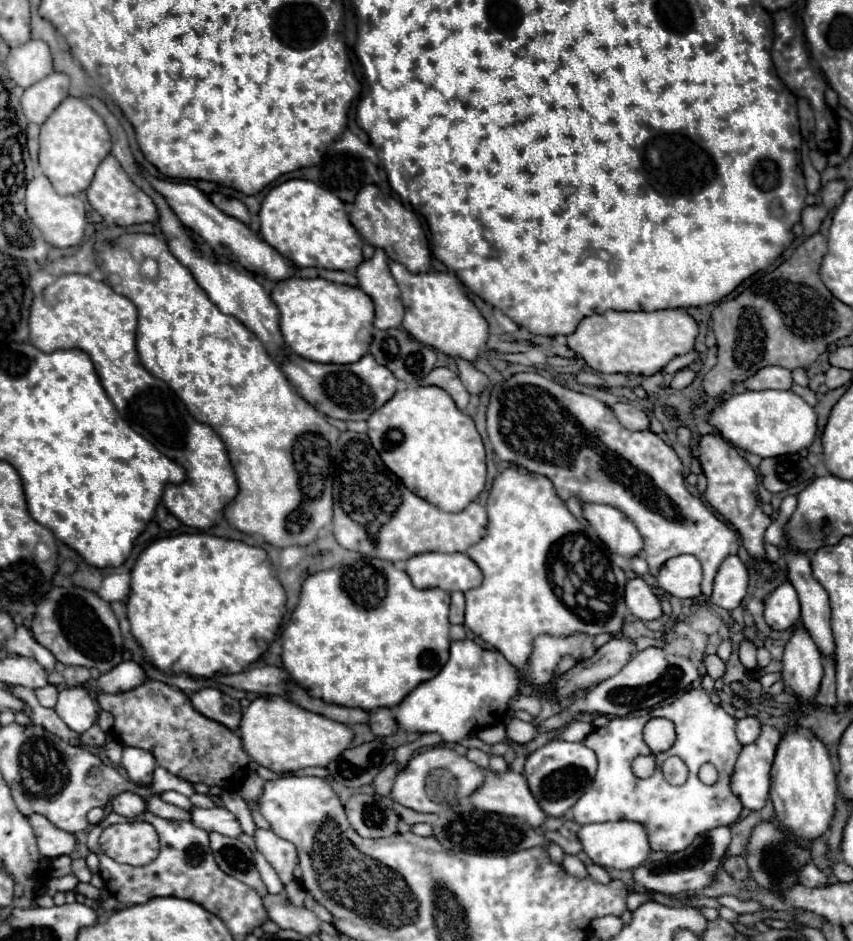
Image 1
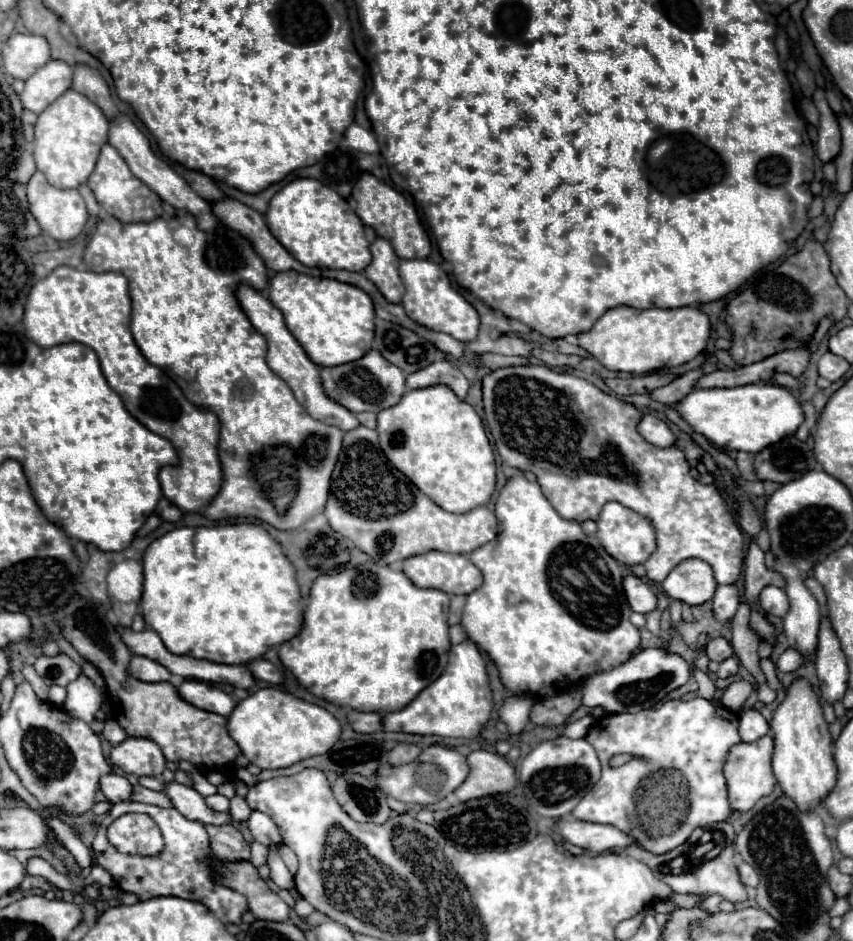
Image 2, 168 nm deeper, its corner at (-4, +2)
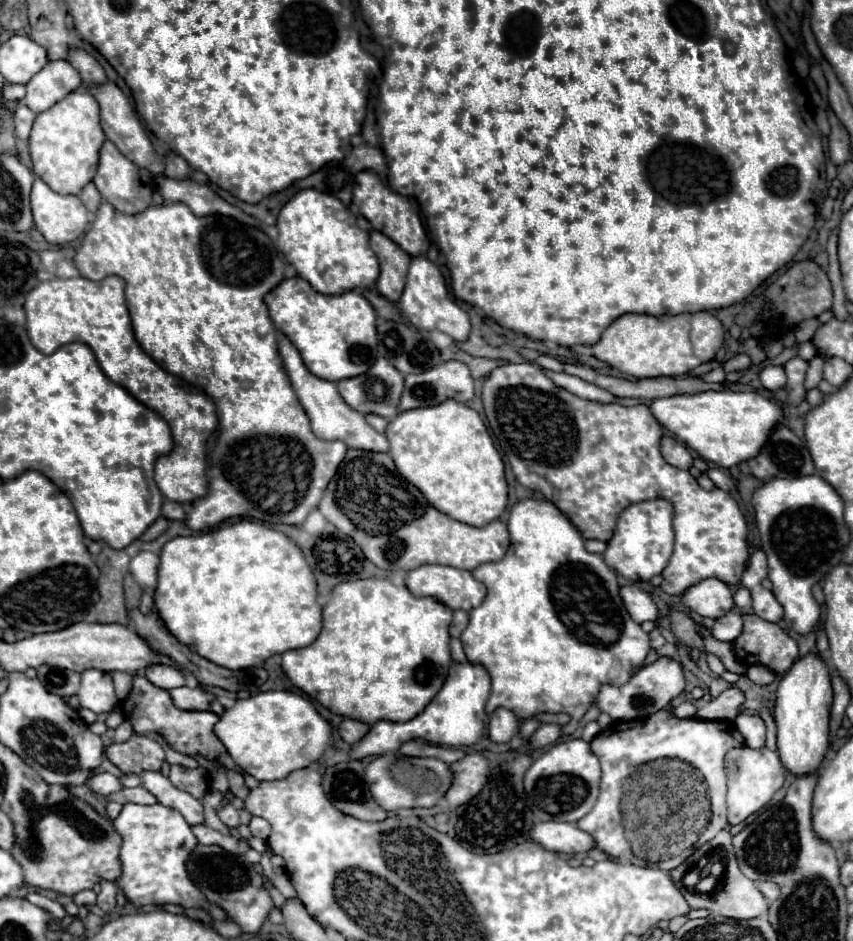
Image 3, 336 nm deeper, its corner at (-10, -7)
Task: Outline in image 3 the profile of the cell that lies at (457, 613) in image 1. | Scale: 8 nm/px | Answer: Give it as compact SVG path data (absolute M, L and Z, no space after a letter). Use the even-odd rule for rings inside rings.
M454 611L454 619L452 619L452 625L450 625L450 635L460 637L462 631L466 629L466 625L468 625L468 613L466 611Z

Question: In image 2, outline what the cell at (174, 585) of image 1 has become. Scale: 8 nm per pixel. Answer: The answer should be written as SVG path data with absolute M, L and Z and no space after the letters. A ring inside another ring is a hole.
M236 522L202 528L174 528L146 548L142 564L142 616L172 654L190 654L218 664L248 664L264 656L270 646L294 638L304 624L296 570L282 552L282 546L260 524Z

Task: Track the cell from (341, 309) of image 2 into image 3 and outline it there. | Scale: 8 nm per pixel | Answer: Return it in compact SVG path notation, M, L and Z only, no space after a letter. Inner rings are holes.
M290 277L290 279L284 279L278 287L274 287L266 295L266 305L268 305L270 319L274 321L276 329L280 329L292 341L292 345L300 351L304 365L316 377L326 379L326 381L340 381L340 379L356 377L368 371L368 367L372 367L372 363L376 361L376 311L368 303L368 299L360 295L358 291L344 291L340 295L324 295L324 293L314 291L310 283L304 281L302 277Z

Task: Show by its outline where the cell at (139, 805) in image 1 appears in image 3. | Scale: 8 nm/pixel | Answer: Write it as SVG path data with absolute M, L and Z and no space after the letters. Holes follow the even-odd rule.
M94 773L90 777L90 789L100 797L108 797L122 789L122 781L112 773Z

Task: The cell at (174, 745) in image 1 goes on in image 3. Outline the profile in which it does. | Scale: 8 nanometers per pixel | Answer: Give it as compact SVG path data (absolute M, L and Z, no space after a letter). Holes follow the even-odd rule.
M134 675L132 677L132 689L128 697L122 701L122 711L124 717L132 723L134 733L138 735L160 735L164 743L182 753L182 755L202 755L206 759L218 759L218 755L226 753L226 747L214 733L214 725L218 723L218 715L208 713L208 711L182 711L172 703L172 697L168 691L152 687L144 675Z

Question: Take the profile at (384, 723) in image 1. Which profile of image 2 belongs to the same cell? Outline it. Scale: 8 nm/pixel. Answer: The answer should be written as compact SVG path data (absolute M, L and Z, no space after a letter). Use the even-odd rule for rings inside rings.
M350 710L348 712L348 722L356 732L362 734L372 734L378 732L382 726L382 716L376 712L358 712L358 710Z

